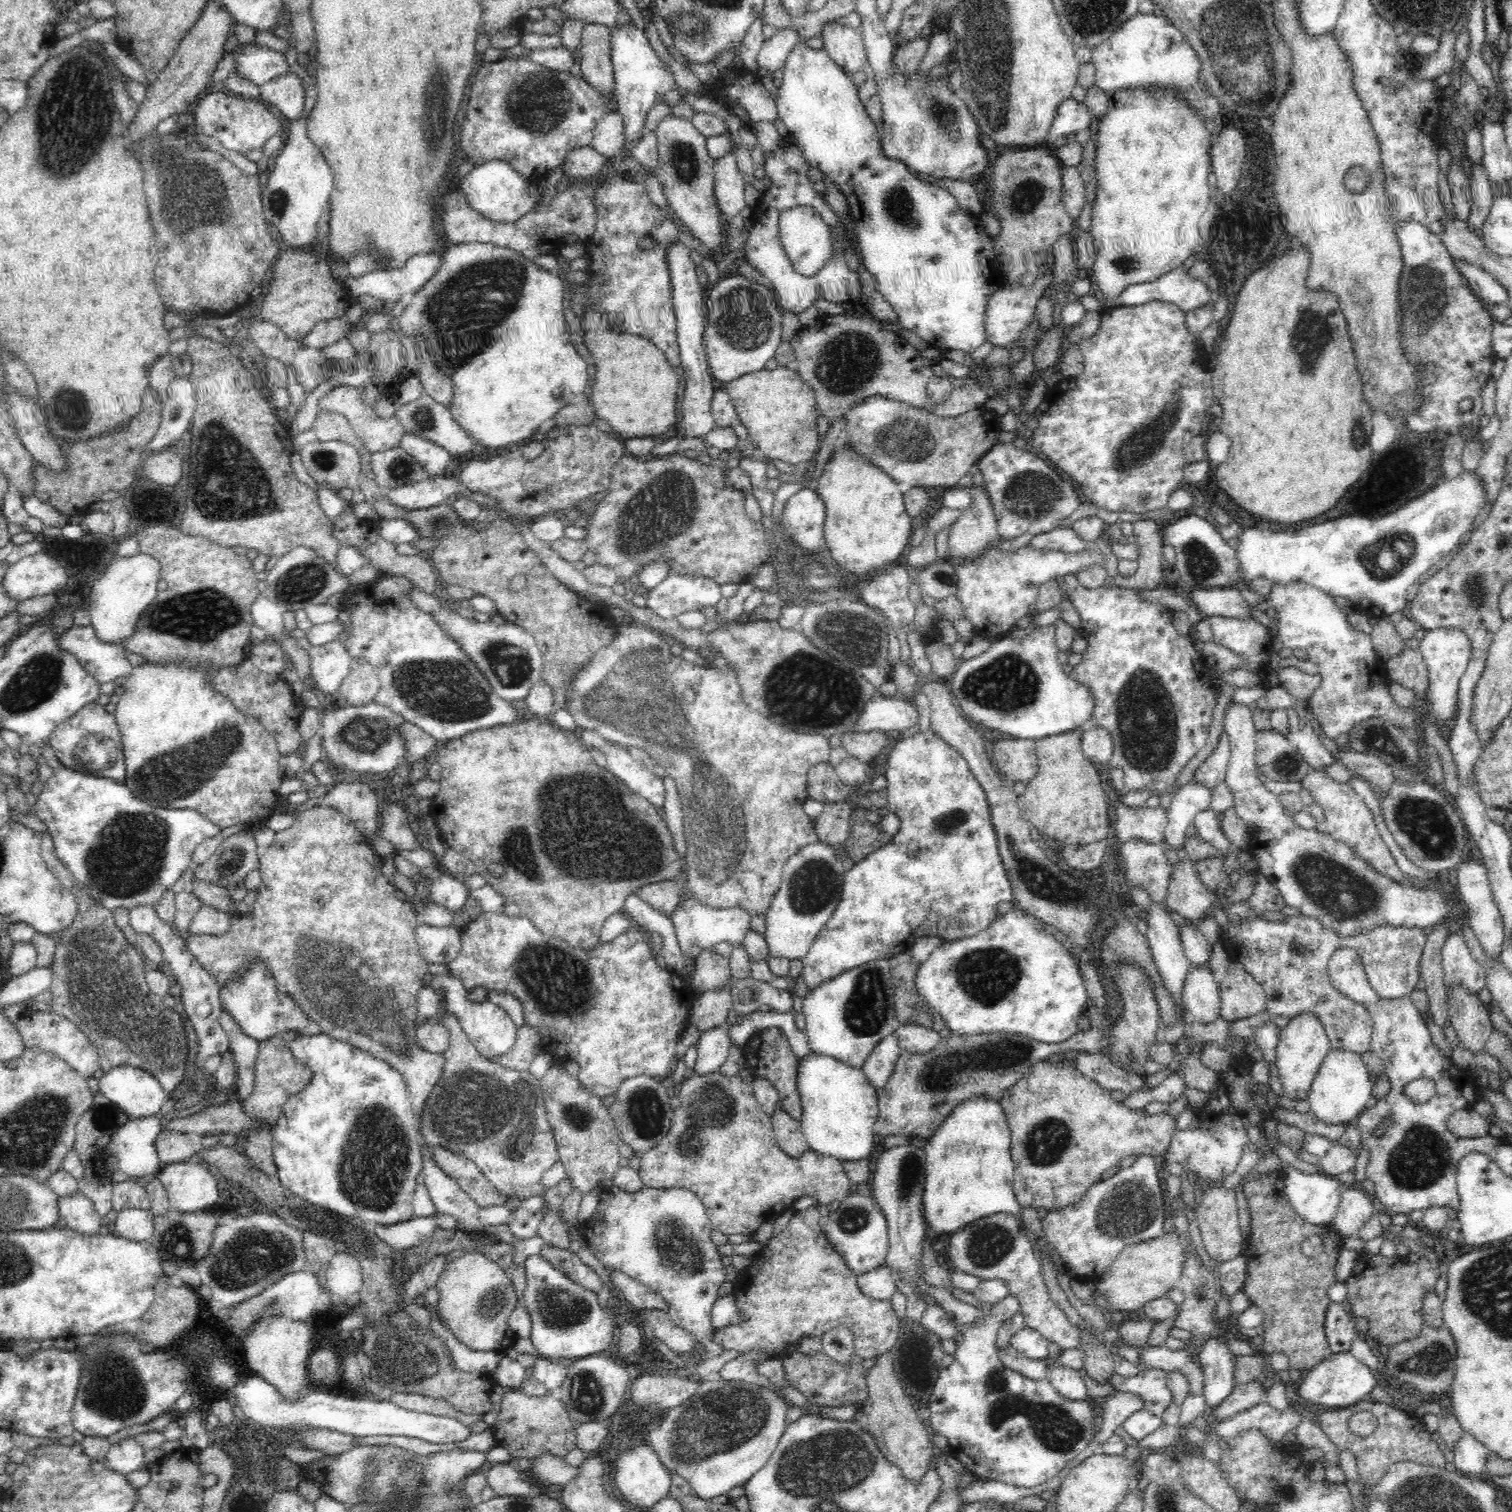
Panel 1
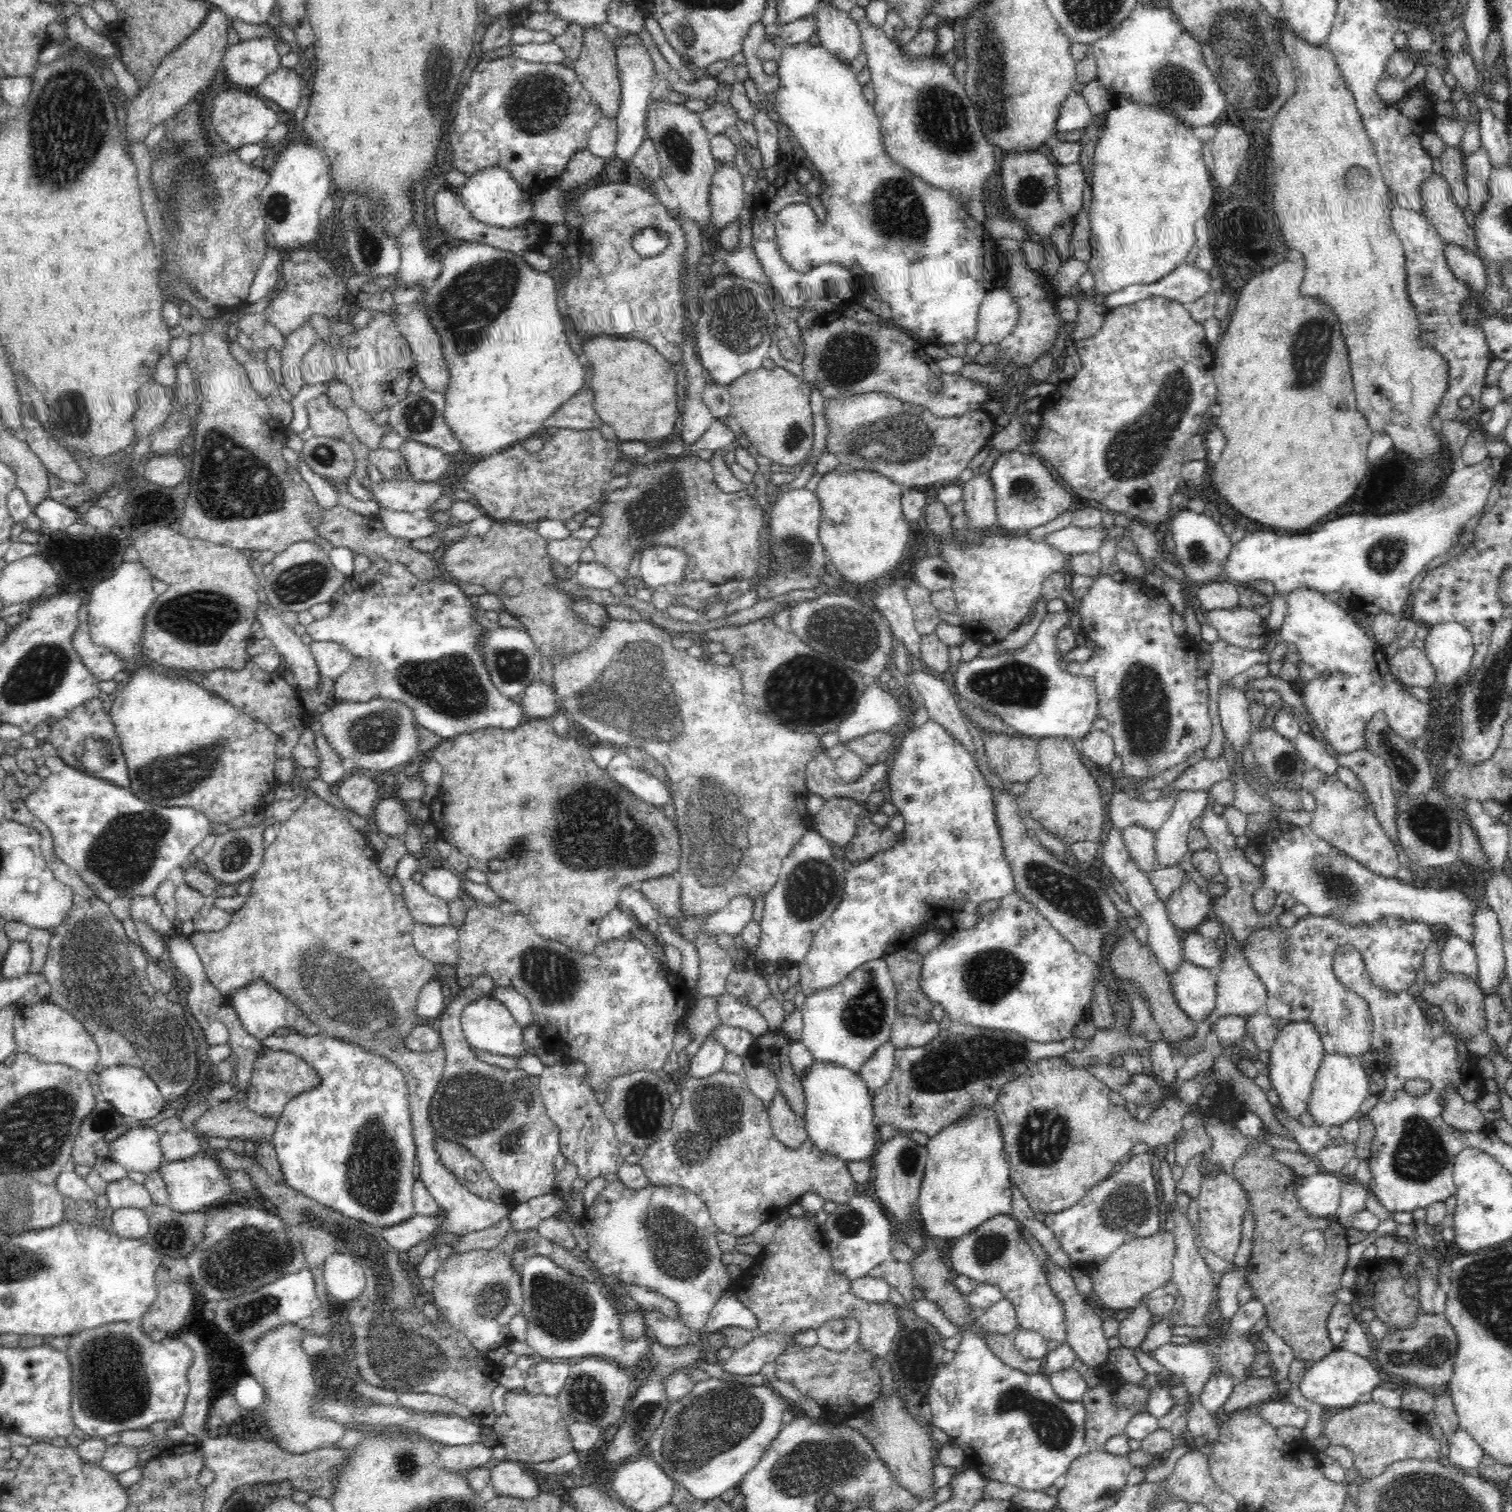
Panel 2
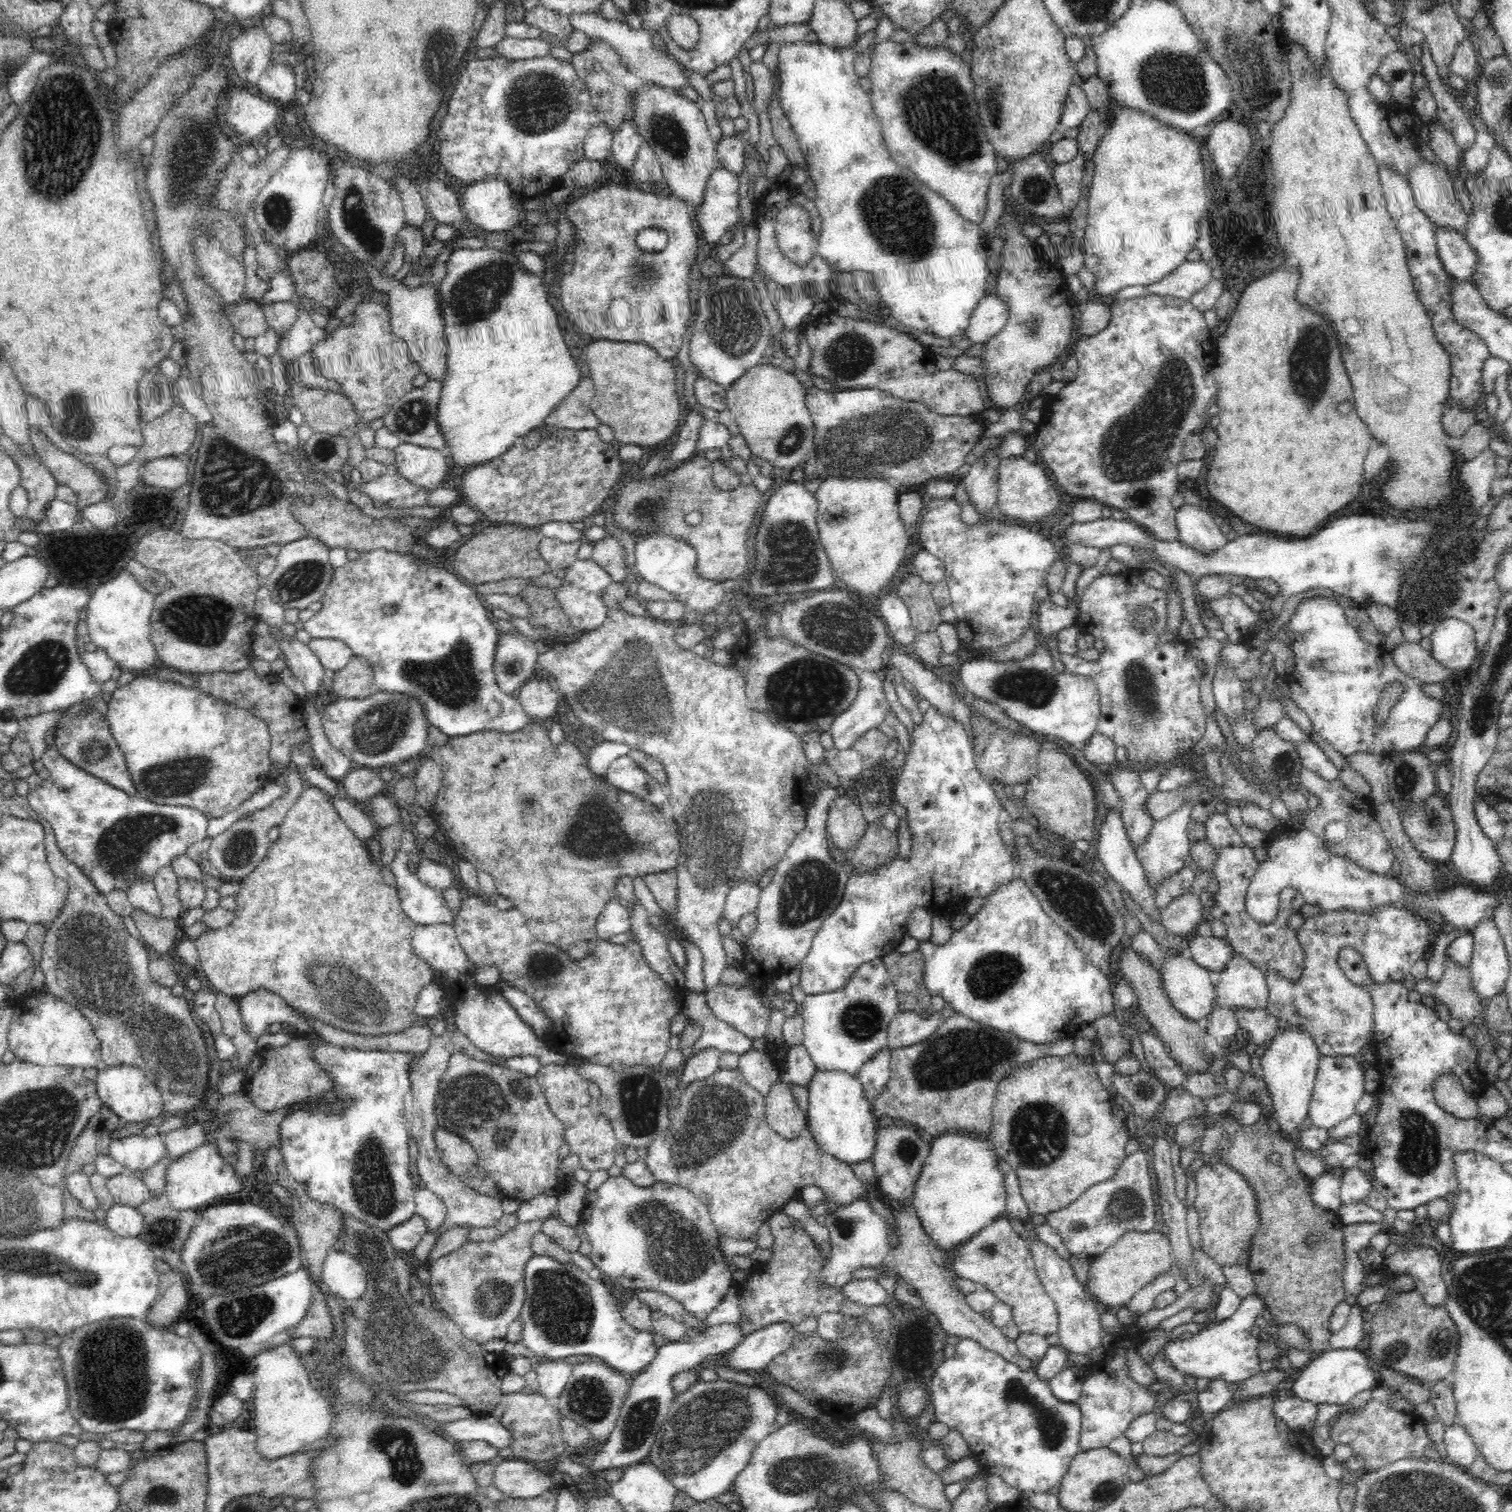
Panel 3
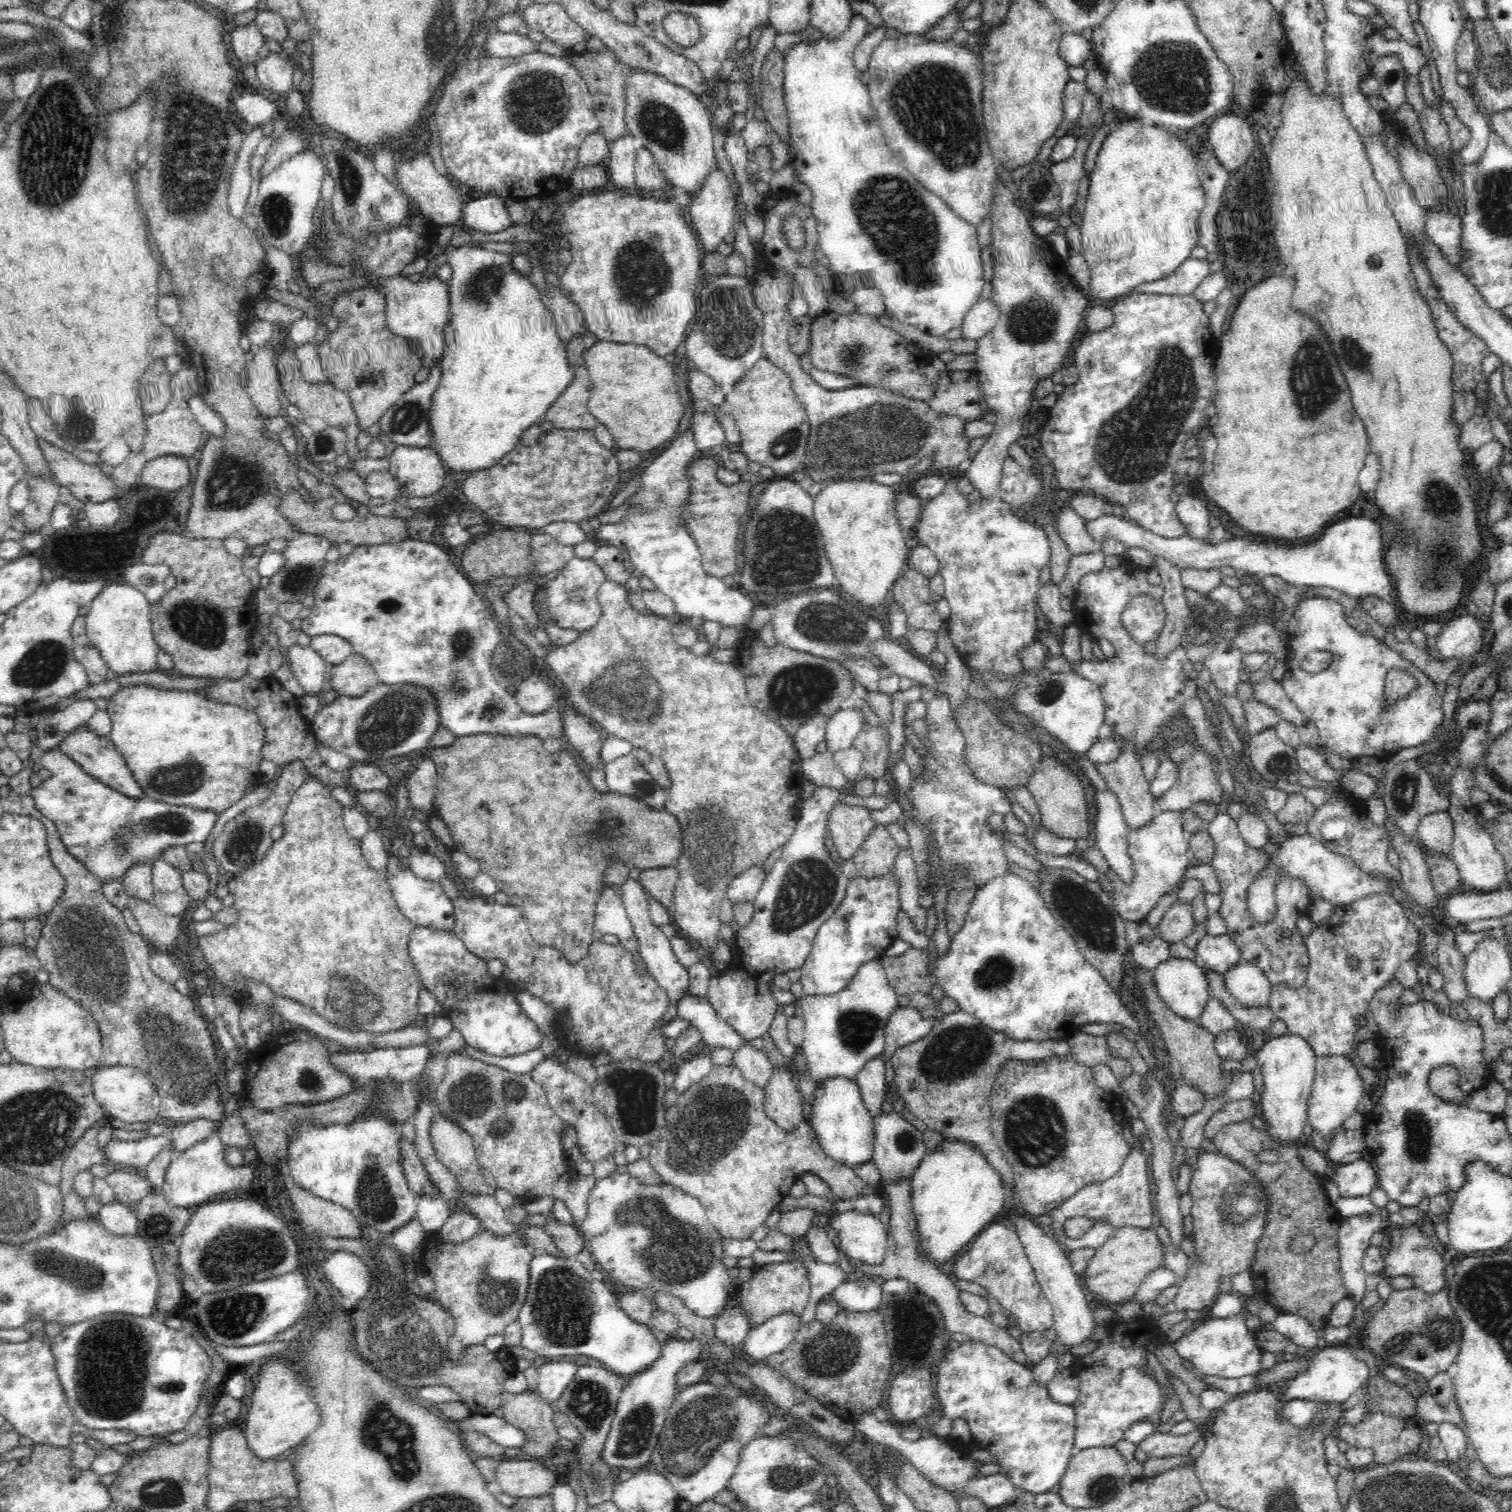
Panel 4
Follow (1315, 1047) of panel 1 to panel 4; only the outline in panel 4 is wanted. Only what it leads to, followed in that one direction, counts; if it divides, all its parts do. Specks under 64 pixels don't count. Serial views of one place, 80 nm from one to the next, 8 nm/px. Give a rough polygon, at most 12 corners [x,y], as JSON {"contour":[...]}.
{"contour":[[1290,1032],[1257,1051],[1273,1144],[1307,1121],[1316,1057]]}

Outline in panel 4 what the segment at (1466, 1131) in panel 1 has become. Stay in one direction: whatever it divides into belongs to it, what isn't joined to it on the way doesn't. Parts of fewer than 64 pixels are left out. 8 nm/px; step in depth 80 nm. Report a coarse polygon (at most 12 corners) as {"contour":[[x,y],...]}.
{"contour":[[1453,1066],[1430,1072],[1431,1091],[1446,1102],[1469,1106]]}

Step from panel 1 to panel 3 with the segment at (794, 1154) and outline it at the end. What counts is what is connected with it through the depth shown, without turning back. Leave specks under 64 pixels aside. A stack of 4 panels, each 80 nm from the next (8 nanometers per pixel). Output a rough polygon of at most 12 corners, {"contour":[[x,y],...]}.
{"contour":[[777,1079],[765,1097],[765,1115],[782,1138],[796,1138],[807,1113],[791,1086]]}

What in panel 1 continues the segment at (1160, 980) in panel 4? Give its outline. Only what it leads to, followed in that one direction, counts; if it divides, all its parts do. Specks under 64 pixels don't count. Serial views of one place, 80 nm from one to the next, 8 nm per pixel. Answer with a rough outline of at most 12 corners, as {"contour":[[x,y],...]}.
{"contour":[[1193,966],[1182,988],[1188,1022],[1210,1024],[1220,1014],[1220,983]]}

